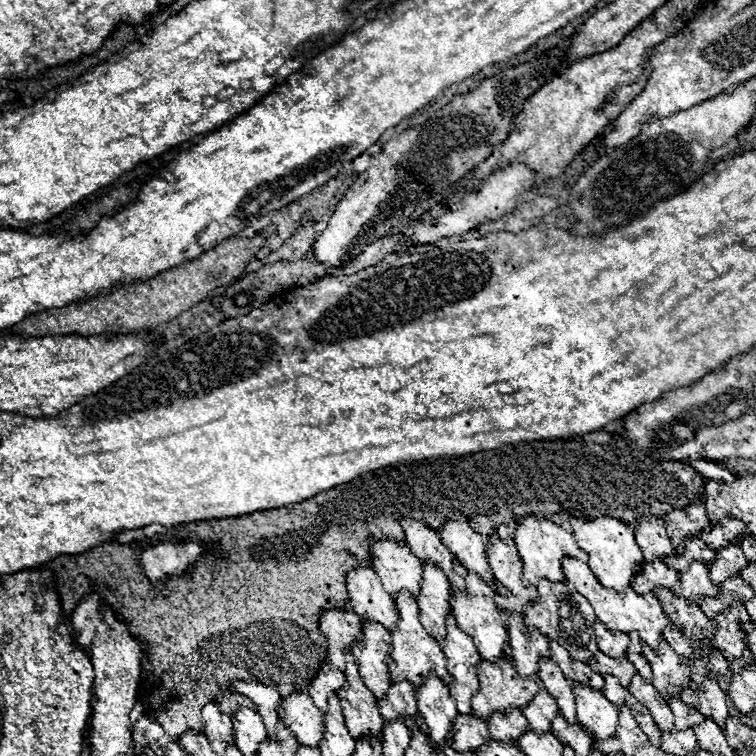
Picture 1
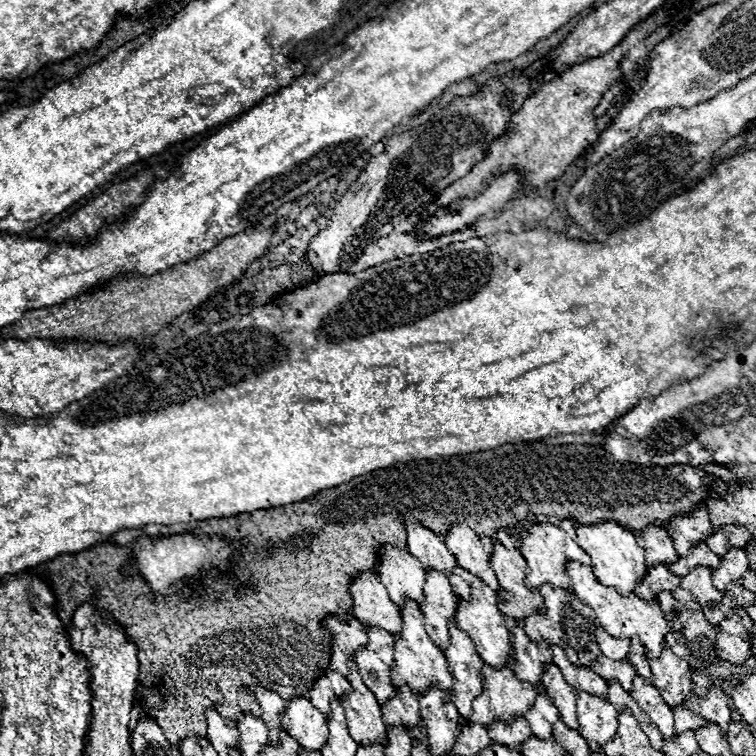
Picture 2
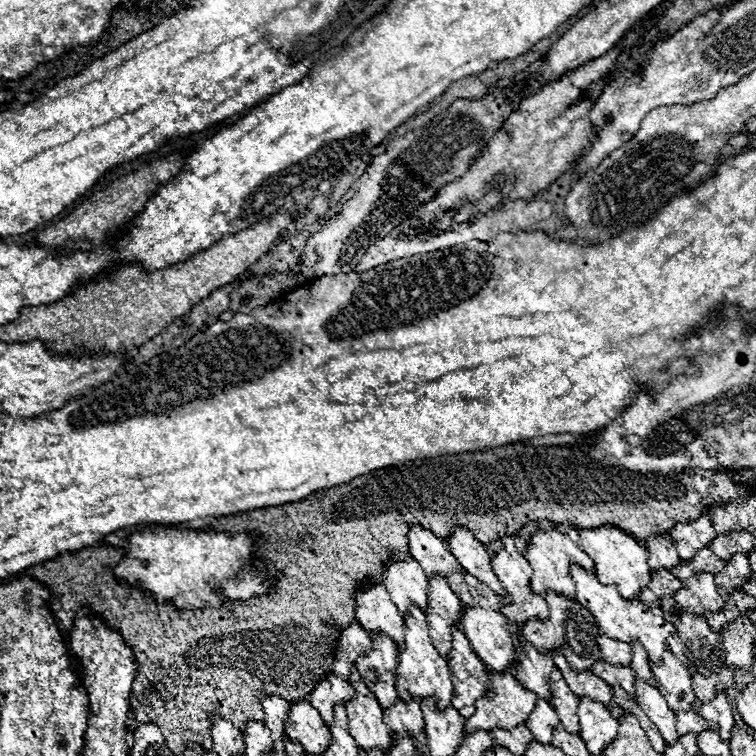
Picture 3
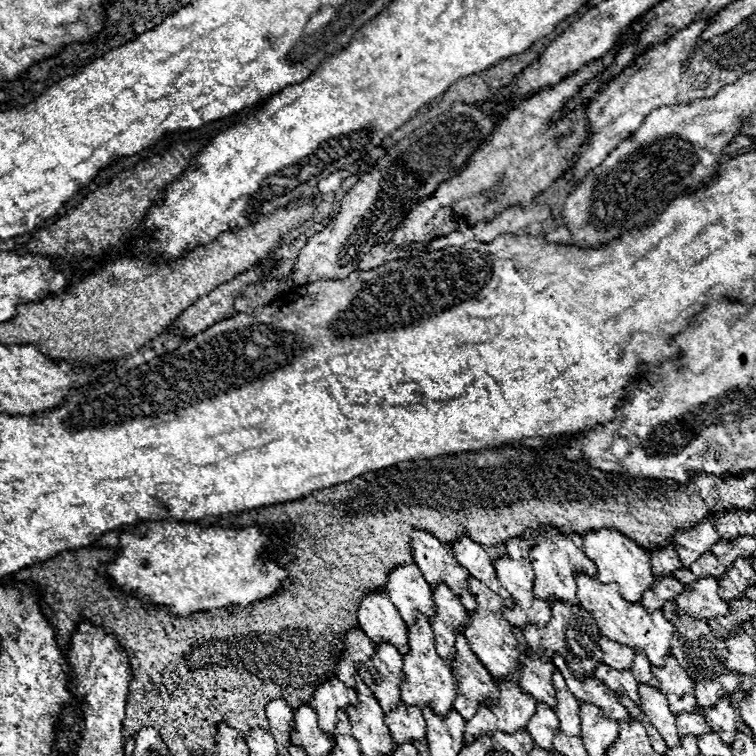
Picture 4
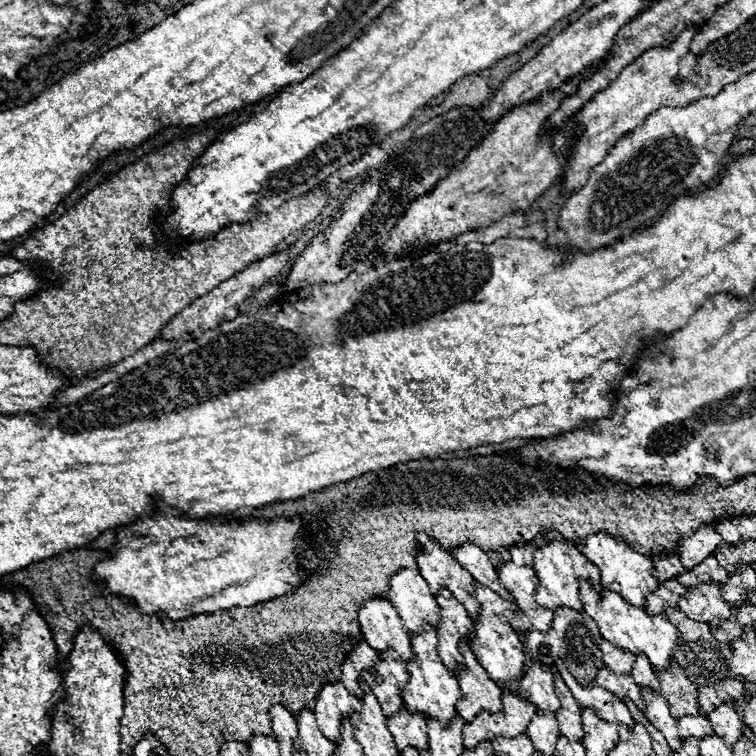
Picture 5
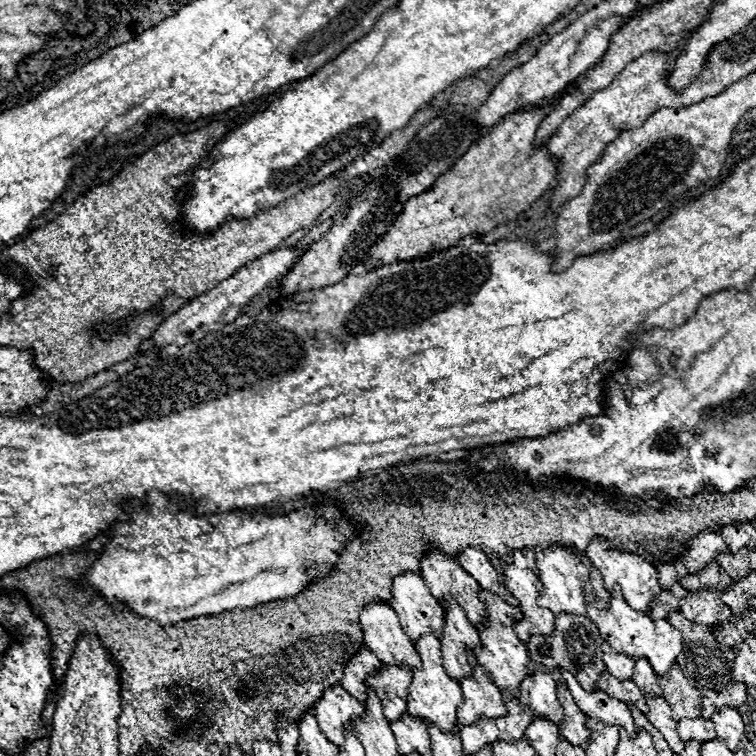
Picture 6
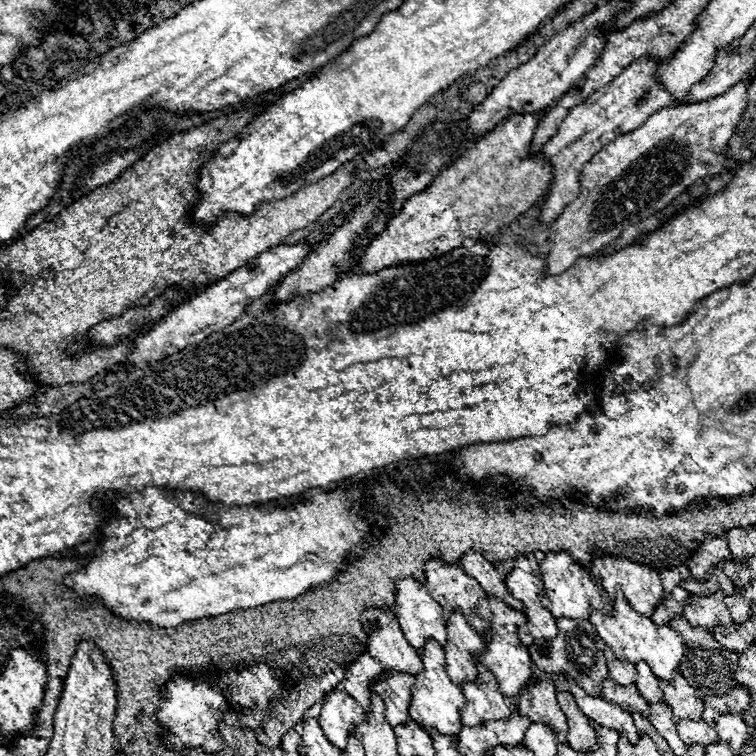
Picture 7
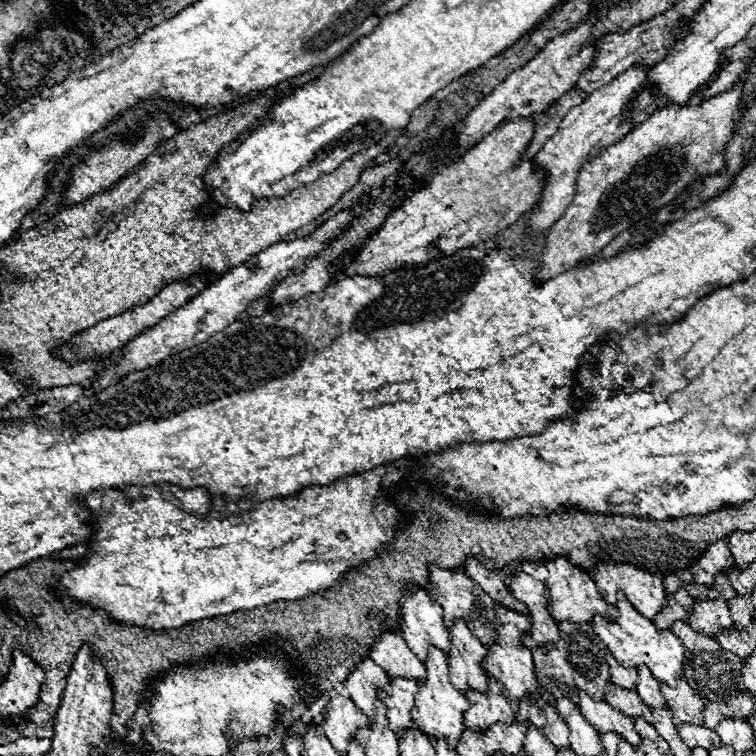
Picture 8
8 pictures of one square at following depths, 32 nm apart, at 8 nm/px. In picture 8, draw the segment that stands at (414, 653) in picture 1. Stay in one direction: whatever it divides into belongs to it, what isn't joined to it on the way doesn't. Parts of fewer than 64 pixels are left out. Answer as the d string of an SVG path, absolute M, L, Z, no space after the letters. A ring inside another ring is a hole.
M430 646L428 660L426 660L426 682L418 684L418 696L414 702L414 724L432 740L448 740L450 750L456 750L466 726L464 726L464 712L468 708L468 700L464 694L456 692L456 688L450 684L450 672L448 672L448 658L444 656L442 650Z

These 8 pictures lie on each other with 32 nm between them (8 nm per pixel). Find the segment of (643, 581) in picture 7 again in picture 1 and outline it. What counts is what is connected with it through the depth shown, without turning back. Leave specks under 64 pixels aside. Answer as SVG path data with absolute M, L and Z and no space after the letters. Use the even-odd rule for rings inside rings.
M572 516L570 524L572 524L572 532L574 532L574 540L576 540L578 548L588 552L588 556L590 556L588 566L594 572L594 576L602 582L602 586L614 588L616 592L624 592L628 586L632 586L632 576L642 570L644 552L636 544L634 534L628 530L628 526L622 524L620 520L606 518L606 516L592 520L592 522Z

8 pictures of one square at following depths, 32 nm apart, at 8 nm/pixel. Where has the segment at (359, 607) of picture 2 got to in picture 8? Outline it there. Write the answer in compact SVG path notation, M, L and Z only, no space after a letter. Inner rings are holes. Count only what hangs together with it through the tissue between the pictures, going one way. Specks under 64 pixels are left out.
M386 632L372 646L370 658L388 672L390 678L412 678L416 682L426 680L424 664L414 656L414 652L406 646L400 632Z

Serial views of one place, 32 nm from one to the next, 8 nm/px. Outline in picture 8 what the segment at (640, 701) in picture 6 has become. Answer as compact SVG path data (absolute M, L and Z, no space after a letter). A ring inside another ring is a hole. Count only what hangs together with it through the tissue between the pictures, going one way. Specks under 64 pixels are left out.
M610 684L606 700L608 700L608 704L612 708L616 708L622 714L626 714L628 718L636 718L638 716L638 718L642 718L642 720L646 720L650 724L654 720L650 708L640 700L640 696L638 696L636 690L622 690L622 688Z

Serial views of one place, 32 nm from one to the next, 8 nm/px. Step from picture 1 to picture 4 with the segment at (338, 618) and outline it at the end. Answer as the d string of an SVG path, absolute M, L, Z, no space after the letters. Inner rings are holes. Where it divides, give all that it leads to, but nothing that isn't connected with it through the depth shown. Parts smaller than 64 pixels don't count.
M360 628L350 630L346 636L346 652L338 664L338 672L340 672L338 678L342 678L342 682L356 692L354 676L358 674L360 664L368 662L372 656L374 656L374 646L366 638L366 634Z

